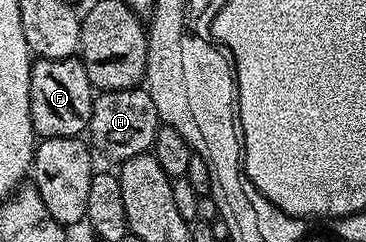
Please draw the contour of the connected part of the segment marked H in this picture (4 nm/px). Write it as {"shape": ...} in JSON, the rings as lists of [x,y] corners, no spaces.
{"shape":[[[136,87],[125,90],[107,90],[98,92],[93,99],[93,110],[89,120],[88,136],[93,136],[92,144],[98,145],[106,158],[117,157],[118,162],[148,153],[153,148],[155,135],[161,130],[162,119],[155,111],[155,99],[151,99],[149,90]]]}

